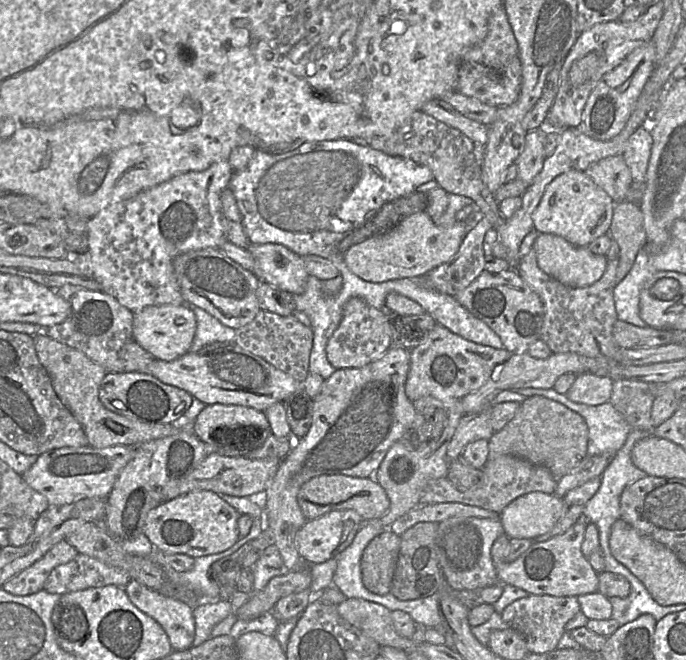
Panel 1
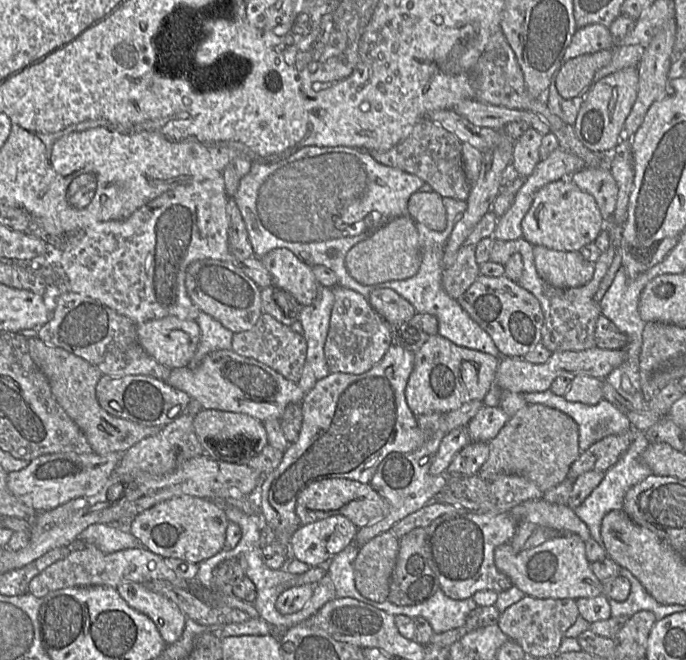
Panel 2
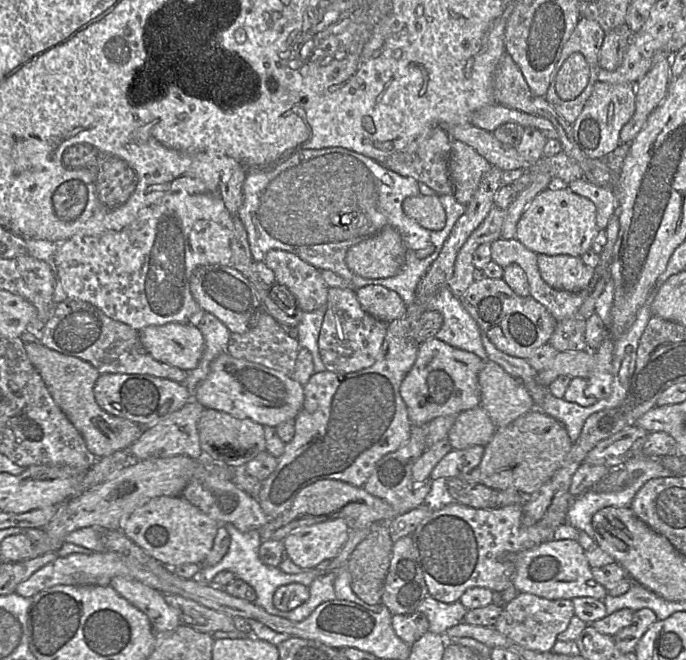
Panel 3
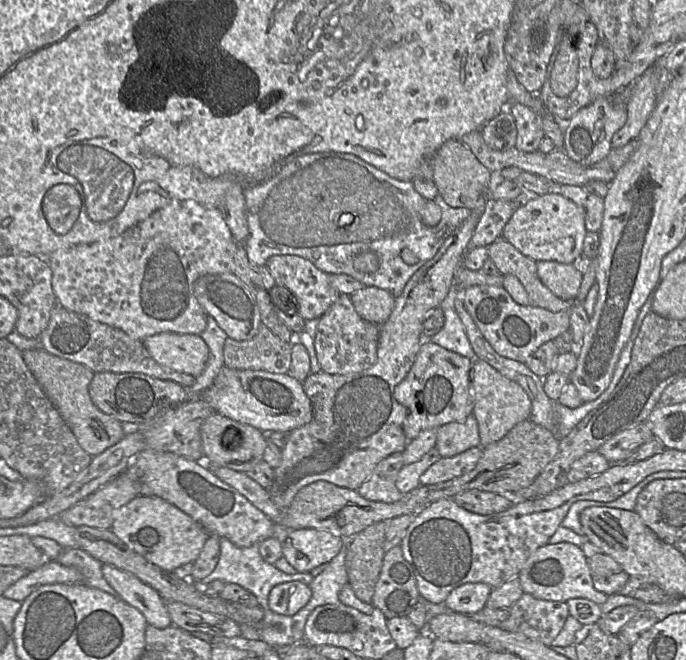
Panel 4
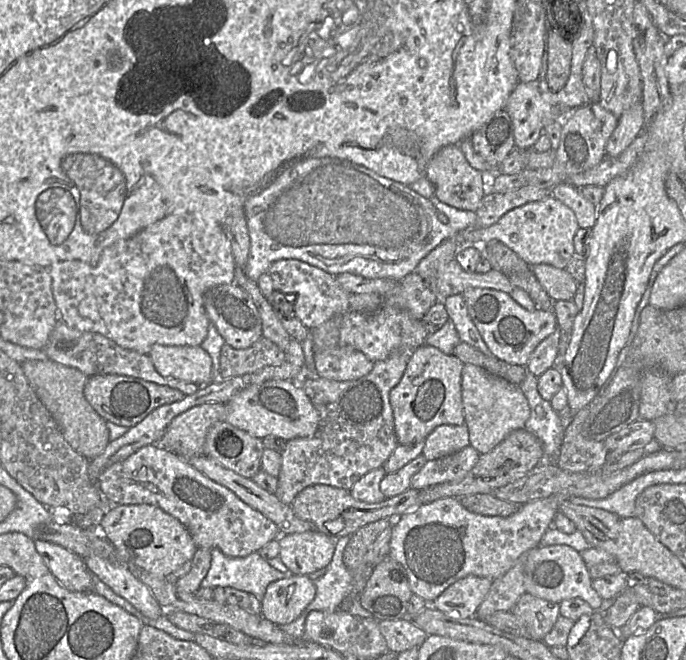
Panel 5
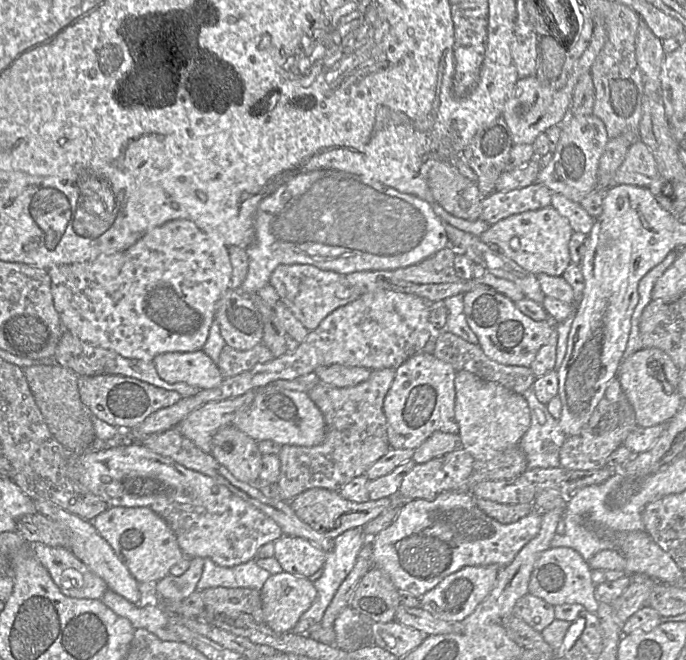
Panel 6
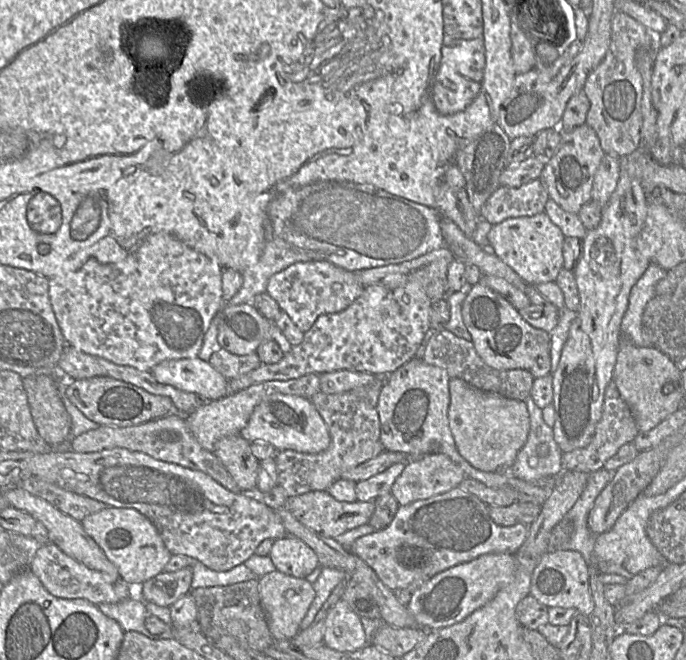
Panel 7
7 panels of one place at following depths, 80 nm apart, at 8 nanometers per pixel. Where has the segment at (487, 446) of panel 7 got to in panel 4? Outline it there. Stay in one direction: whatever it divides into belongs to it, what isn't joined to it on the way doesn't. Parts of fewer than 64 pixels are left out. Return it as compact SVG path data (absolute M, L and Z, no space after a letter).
M472 359L470 381L474 398L472 415L478 423L482 448L499 441L518 423L530 419L532 404L525 390L485 361Z

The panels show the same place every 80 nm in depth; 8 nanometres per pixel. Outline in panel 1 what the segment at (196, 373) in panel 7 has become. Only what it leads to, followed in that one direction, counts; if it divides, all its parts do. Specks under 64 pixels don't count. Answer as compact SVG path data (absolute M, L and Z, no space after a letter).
M187 304L147 306L133 314L133 336L155 359L173 361L189 352L196 332L196 318Z

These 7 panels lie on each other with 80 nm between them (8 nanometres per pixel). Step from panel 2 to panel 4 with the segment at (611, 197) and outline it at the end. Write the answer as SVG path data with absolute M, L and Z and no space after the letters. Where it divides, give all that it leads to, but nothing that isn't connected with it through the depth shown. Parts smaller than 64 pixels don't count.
M569 184L557 185L557 191L585 209L585 227L587 231L599 232L604 212L604 198L589 193L583 186Z

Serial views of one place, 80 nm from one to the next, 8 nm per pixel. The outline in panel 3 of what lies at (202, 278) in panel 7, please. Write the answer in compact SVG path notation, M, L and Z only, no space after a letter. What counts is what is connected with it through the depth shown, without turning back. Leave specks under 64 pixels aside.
M219 193L164 196L142 209L137 217L120 231L97 236L74 236L57 246L54 257L55 279L66 298L90 303L109 318L140 331L147 326L180 323L198 326L206 313L194 299L190 278L195 269L208 265L232 263L231 237L233 216Z

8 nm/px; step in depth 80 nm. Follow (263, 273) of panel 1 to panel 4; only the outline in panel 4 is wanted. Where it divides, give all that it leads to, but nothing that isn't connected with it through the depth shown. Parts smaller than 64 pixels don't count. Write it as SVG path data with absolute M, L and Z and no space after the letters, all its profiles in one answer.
M273 255L266 263L276 285L286 287L295 296L297 312L305 319L321 318L339 293L330 283L328 274L311 261L297 255Z

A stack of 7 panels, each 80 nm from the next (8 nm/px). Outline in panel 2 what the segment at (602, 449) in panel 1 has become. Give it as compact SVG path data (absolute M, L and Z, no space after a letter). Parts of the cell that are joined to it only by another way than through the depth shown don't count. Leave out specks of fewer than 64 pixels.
M551 390L523 394L528 404L543 404L569 415L579 427L579 448L581 452L610 435L631 431L628 418L611 402L602 399L596 405L571 402Z

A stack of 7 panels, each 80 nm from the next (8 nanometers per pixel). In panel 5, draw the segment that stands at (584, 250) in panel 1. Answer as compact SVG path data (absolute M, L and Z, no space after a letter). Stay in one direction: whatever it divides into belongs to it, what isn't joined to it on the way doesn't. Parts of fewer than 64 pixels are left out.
M537 264L531 267L552 300L573 300L578 284L566 269L556 268L549 264Z

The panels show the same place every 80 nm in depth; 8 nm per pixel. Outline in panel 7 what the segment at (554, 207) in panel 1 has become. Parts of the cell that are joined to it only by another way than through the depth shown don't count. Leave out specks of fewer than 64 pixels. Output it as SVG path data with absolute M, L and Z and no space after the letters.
M543 211L533 216L508 218L493 225L487 234L487 243L492 246L493 253L511 267L524 282L530 285L537 285L556 280L559 271L563 268L562 248L565 238L561 229Z

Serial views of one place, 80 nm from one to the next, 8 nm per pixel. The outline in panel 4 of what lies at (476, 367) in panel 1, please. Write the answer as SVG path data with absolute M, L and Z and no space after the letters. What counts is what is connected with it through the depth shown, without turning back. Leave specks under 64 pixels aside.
M424 340L407 376L394 390L395 399L407 409L403 431L410 441L422 431L450 422L464 422L472 414L474 398L470 374L472 359Z

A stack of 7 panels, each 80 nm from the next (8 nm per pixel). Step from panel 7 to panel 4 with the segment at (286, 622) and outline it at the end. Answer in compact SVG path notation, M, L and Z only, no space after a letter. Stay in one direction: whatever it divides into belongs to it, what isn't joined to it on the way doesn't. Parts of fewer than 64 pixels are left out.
M291 581L274 586L268 597L269 608L280 615L292 616L311 599L309 585L301 581Z

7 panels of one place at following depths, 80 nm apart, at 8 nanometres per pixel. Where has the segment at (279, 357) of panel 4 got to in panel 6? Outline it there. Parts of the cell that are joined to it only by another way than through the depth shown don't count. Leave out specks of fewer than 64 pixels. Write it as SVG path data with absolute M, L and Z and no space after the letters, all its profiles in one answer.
M262 342L250 350L239 351L227 345L222 348L217 366L223 378L229 378L275 359L271 350Z

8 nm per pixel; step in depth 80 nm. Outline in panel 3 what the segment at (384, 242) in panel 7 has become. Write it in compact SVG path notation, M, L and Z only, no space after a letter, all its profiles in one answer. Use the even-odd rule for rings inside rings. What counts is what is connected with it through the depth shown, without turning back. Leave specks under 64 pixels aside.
M334 147L334 148L300 150L292 154L288 158L286 158L281 163L273 166L272 168L255 172L247 172L242 190L243 190L243 203L239 210L238 216L241 219L247 231L249 246L254 261L264 261L266 254L270 250L274 249L285 250L293 254L296 254L302 260L311 264L312 266L314 266L319 270L331 270L337 273L338 275L346 279L350 283L351 288L354 290L358 290L368 285L381 285L390 290L393 290L399 294L399 296L407 306L415 301L415 291L419 281L425 275L431 264L439 256L445 241L447 240L448 236L450 235L454 227L454 225L448 225L448 215L445 227L440 231L432 231L422 227L416 220L407 216L403 210L403 202L406 198L412 196L418 196L421 194L419 191L419 182L412 177L402 176L384 167L381 163L377 162L376 160L368 156L354 152L346 148ZM387 226L395 228L400 233L404 245L406 247L406 260L401 271L393 277L378 278L378 279L363 278L352 272L346 263L346 254L348 250L351 247L357 245L358 243L370 238L371 236L376 235Z

